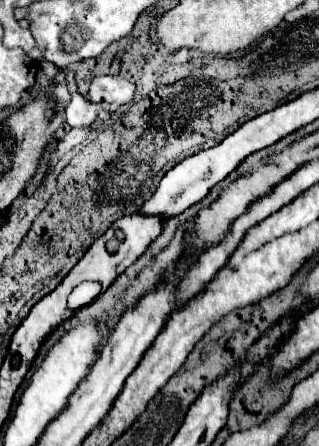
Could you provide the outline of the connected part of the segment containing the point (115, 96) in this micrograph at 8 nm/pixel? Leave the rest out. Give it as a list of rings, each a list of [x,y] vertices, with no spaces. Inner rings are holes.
[[[113,75],[95,77],[89,87],[89,99],[93,103],[107,101],[107,103],[125,105],[125,103],[131,103],[133,93],[135,93],[135,85],[131,81],[123,77],[113,77]]]

